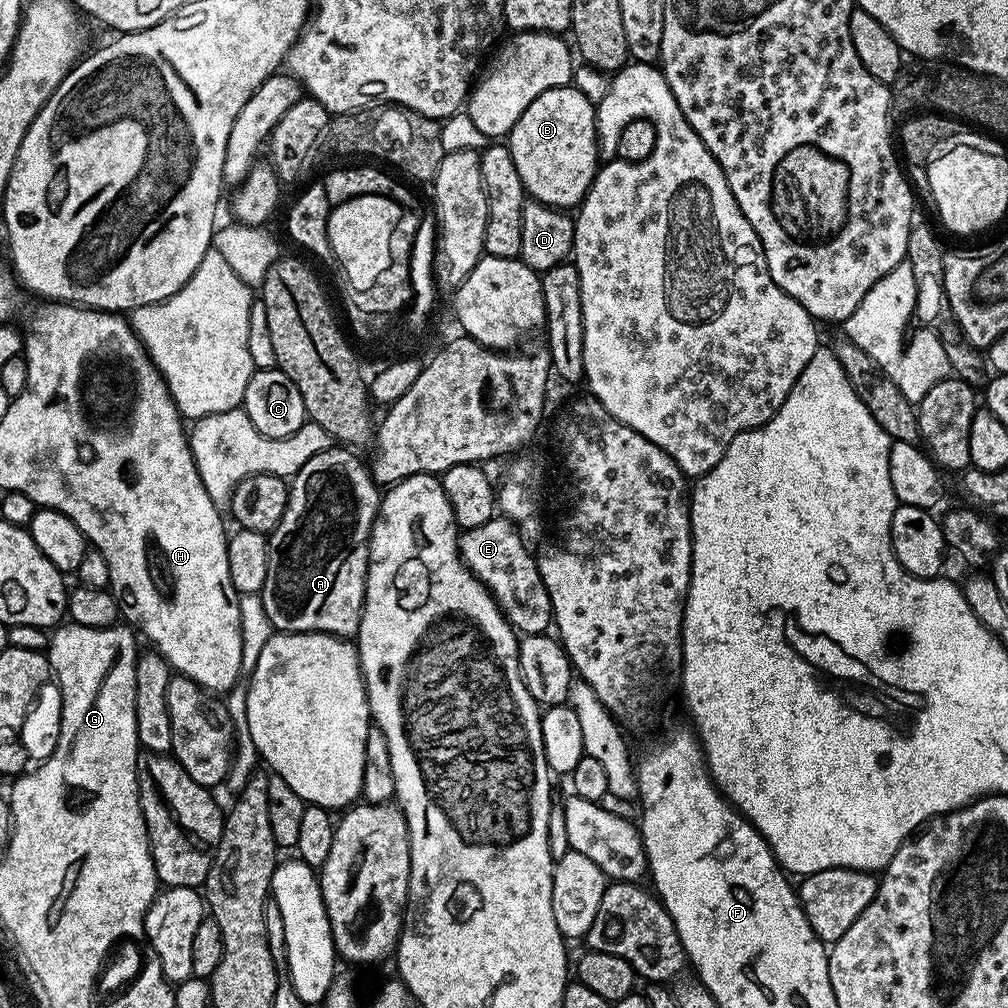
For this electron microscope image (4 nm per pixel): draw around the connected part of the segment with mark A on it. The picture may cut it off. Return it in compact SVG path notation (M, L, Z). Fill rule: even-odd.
M344 446L330 447L325 452L314 454L314 458L310 458L310 462L306 462L306 466L302 466L302 470L298 470L295 476L291 477L286 510L282 514L278 526L268 536L270 563L266 565L266 582L258 594L262 606L266 610L266 618L270 618L272 627L277 633L325 632L331 636L352 638L360 631L360 619L364 613L364 595L366 594L366 578L368 576L368 543L372 537L372 527L376 517L380 514L382 492L376 481L372 479L369 465L365 461L363 464L355 455L359 456L355 451Z

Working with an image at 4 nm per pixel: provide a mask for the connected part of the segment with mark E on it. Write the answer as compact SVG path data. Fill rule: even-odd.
M493 518L482 526L463 529L460 537L460 559L485 584L496 598L508 623L521 635L545 633L552 624L552 603L541 580L539 563L528 552L525 537L507 518Z

